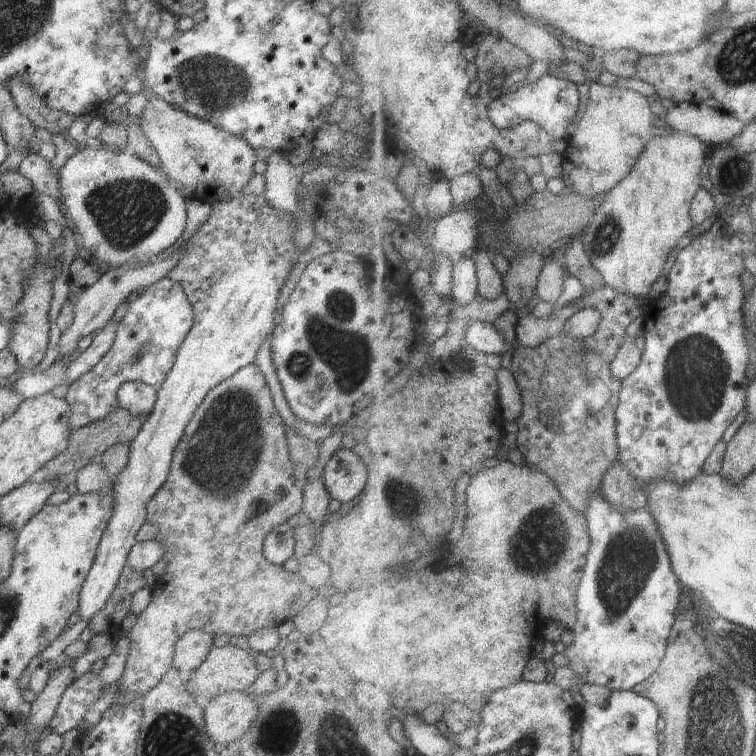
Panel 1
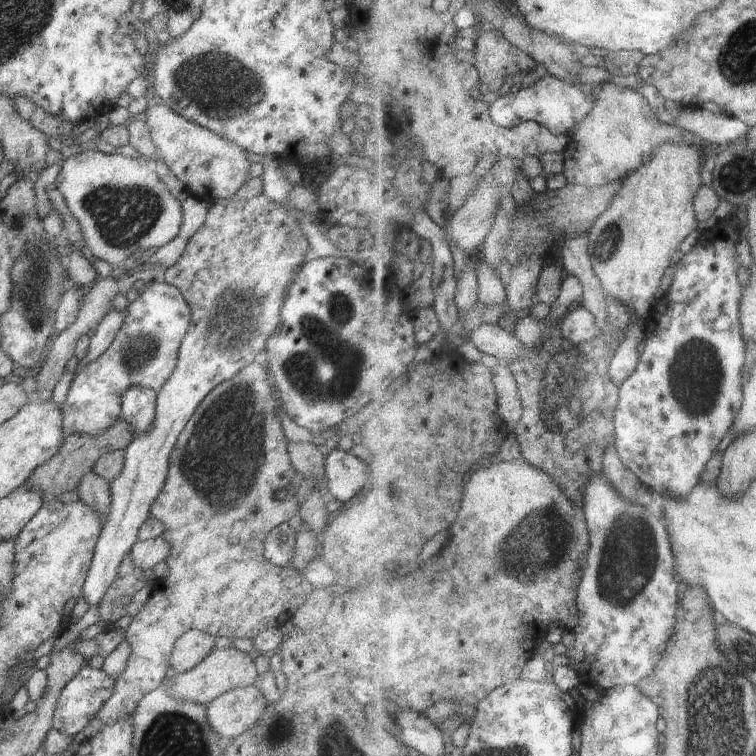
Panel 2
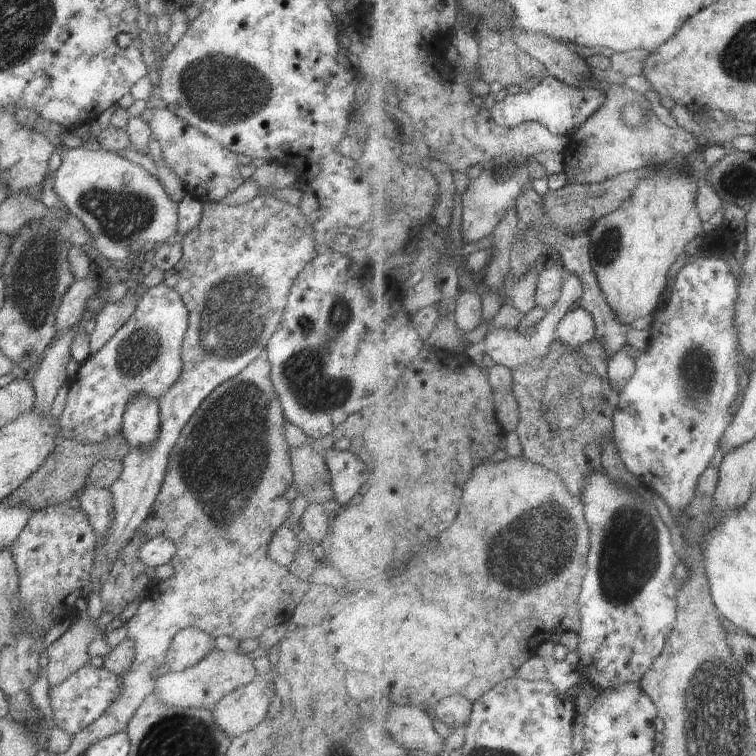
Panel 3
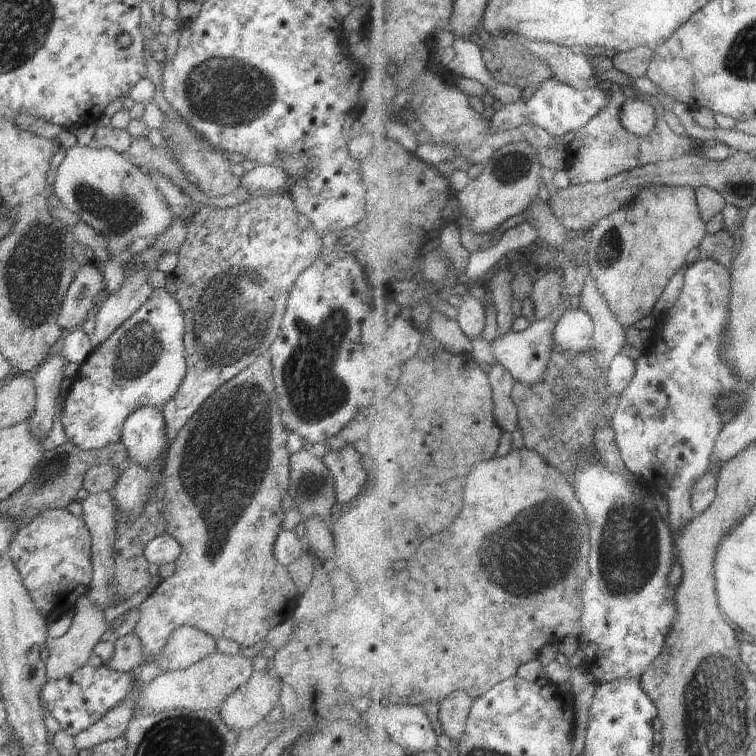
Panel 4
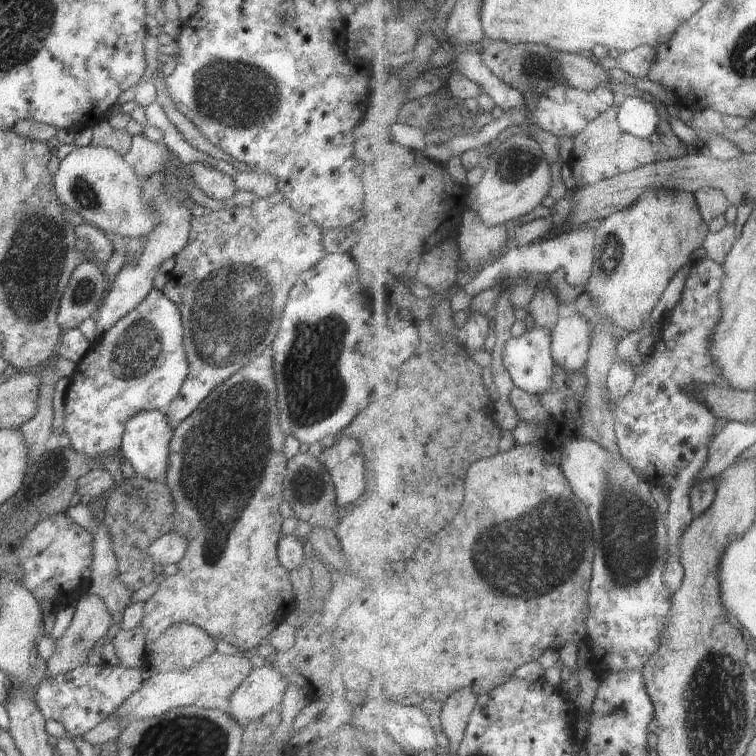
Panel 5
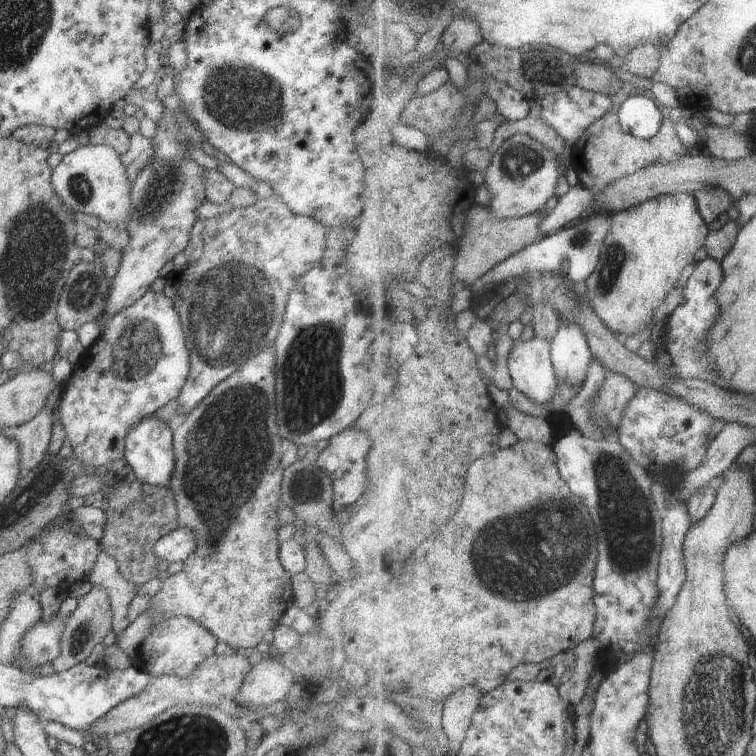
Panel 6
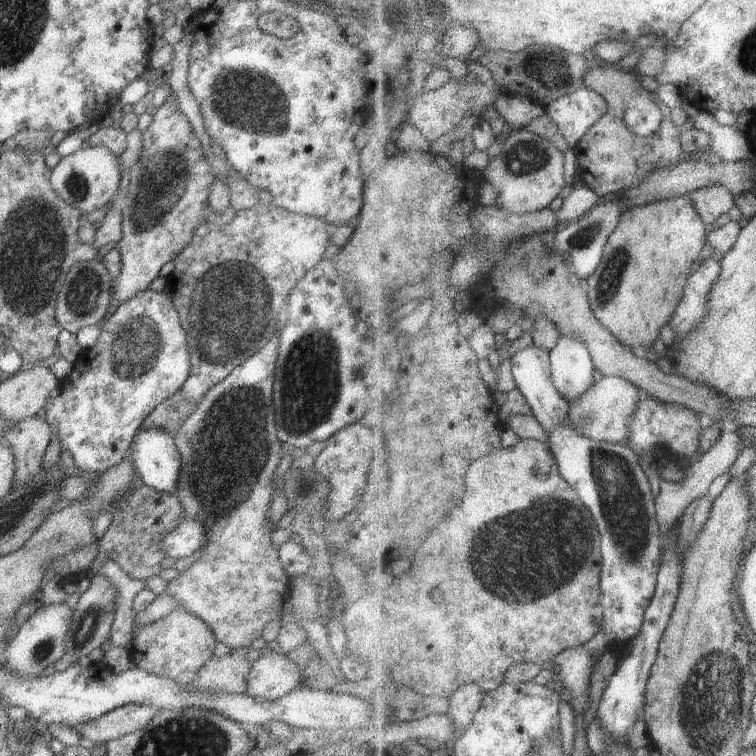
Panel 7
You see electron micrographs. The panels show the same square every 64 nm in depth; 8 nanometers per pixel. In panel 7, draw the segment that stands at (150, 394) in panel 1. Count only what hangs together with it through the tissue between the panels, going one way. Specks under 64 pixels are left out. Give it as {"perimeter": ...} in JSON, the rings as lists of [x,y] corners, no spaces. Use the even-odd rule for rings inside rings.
{"perimeter":[[[147,428],[140,430],[134,436],[128,450],[128,455],[136,472],[138,472],[139,483],[148,485],[160,492],[160,494],[171,494],[176,496],[178,490],[178,476],[180,476],[180,452],[176,448],[173,436],[162,429]]]}

